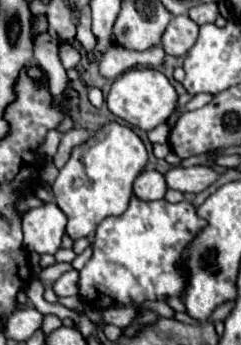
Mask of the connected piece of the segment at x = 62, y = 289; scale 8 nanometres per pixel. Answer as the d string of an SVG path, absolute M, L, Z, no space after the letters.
M75 269L63 273L55 283L53 283L53 291L59 295L59 297L67 297L67 295L77 295L79 289L77 289L77 279L79 279L79 273Z

